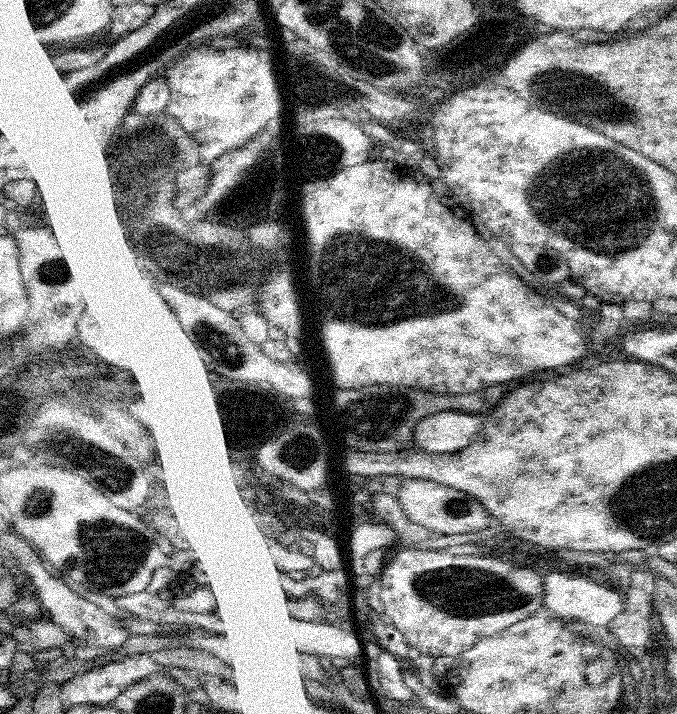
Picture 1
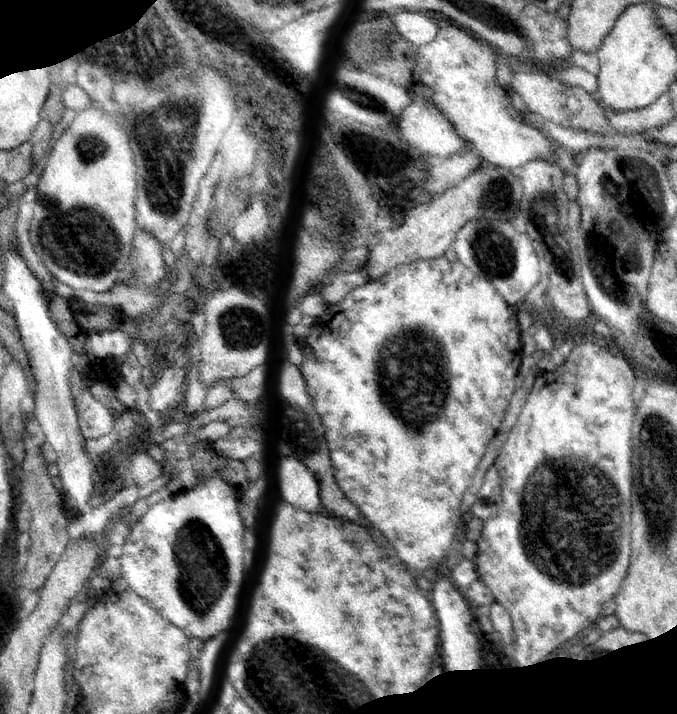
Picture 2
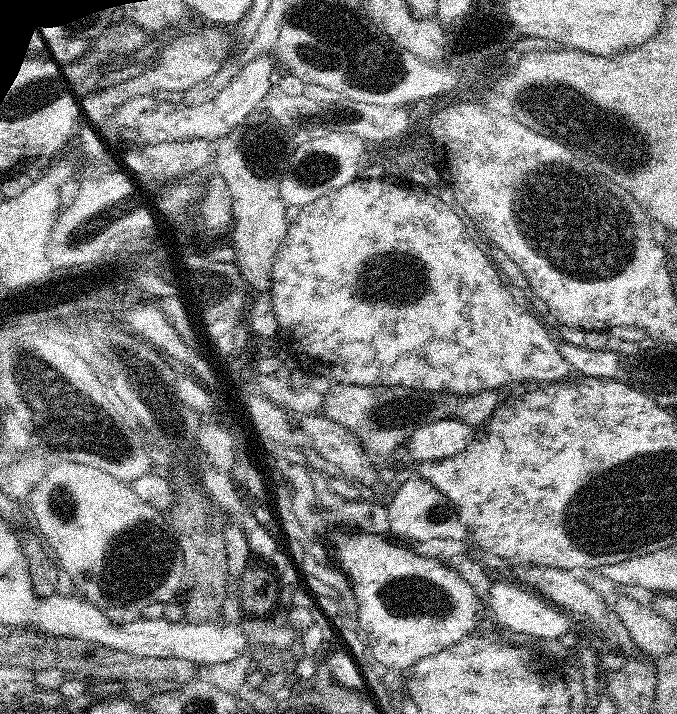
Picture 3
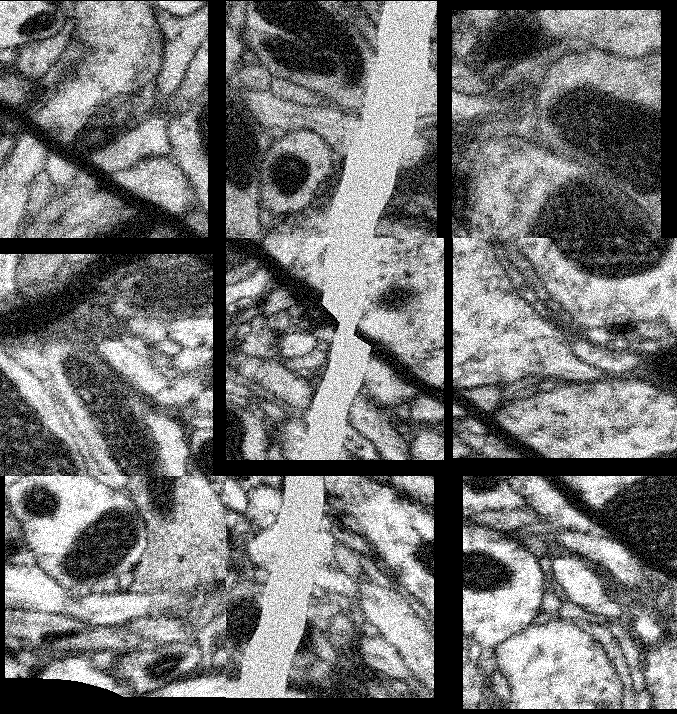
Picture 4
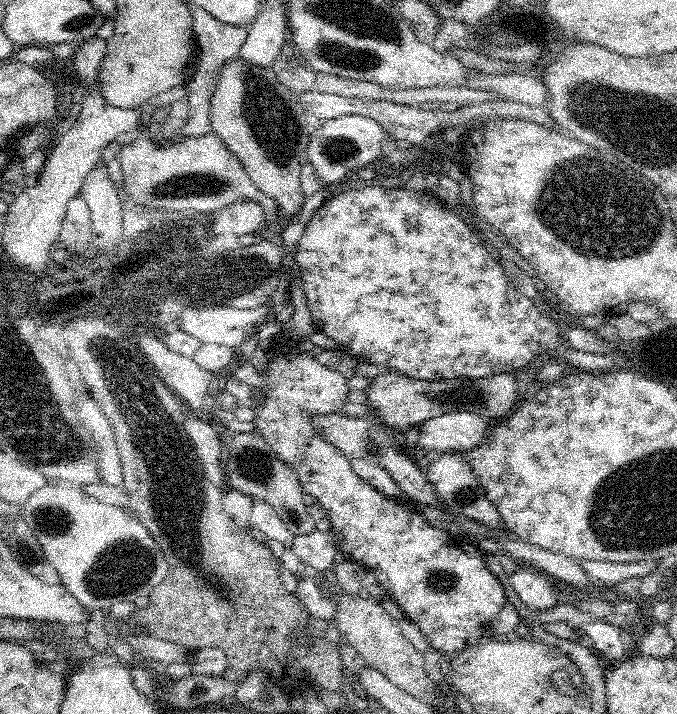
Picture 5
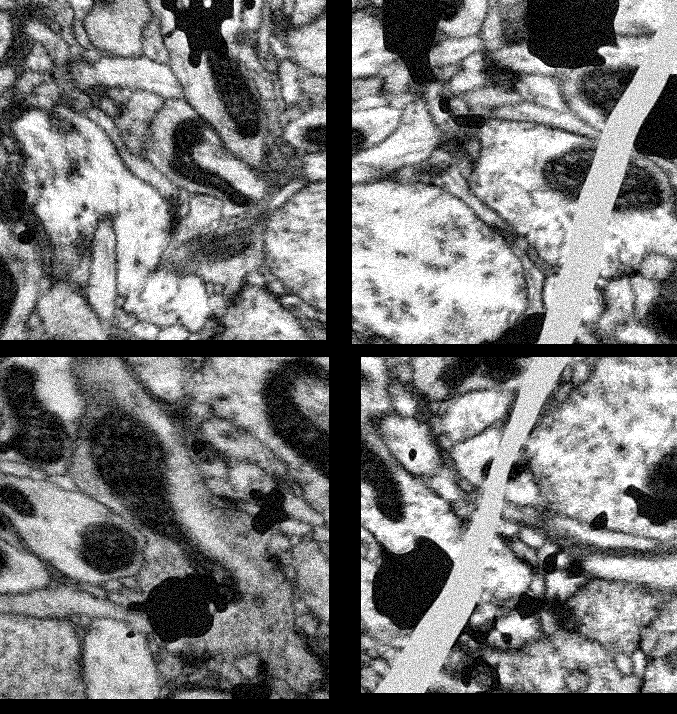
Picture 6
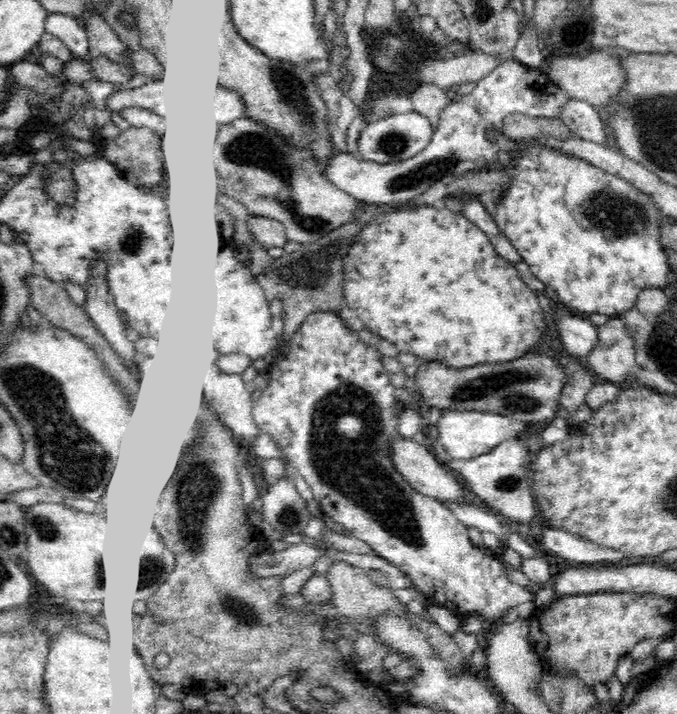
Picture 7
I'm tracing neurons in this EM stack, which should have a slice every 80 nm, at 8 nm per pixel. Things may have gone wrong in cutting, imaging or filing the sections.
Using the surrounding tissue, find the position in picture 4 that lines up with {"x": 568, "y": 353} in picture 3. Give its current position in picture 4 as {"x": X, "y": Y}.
{"x": 589, "y": 353}

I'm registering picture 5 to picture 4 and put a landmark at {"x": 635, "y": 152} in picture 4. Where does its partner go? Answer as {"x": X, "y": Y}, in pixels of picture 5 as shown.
{"x": 636, "y": 133}

